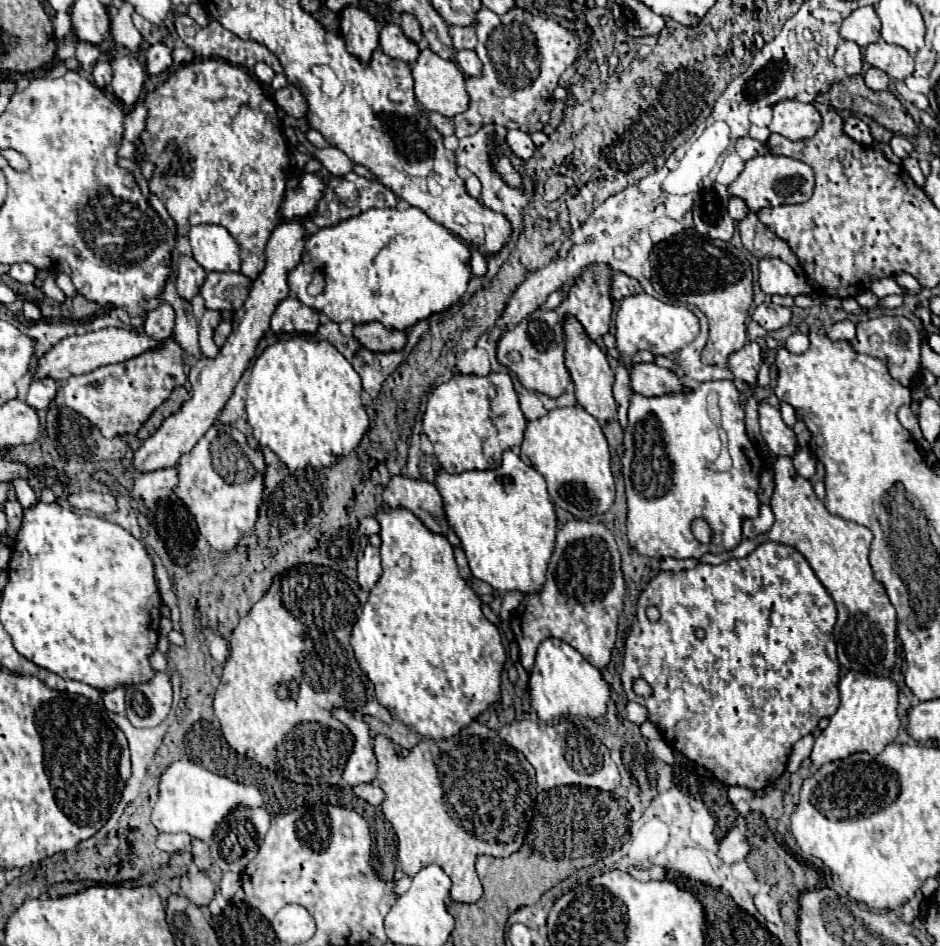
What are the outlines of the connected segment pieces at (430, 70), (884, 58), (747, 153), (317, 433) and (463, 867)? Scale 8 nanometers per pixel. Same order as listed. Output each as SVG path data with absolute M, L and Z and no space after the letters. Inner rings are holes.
M424 47L420 51L420 57L416 59L416 63L412 65L412 77L414 77L414 95L426 111L438 111L446 117L452 117L452 115L458 115L460 111L468 109L466 75L460 71L456 61L442 59L430 47Z
M882 39L866 47L864 59L872 67L884 71L892 81L904 81L908 75L914 73L914 59L908 55L908 51Z
M742 137L742 139L738 139L736 145L734 145L734 149L736 149L736 153L738 153L744 161L748 161L748 159L752 159L752 157L756 157L756 155L768 155L768 153L770 153L764 143L760 143L760 141L752 139L752 137Z
M292 335L268 345L254 361L246 419L258 443L270 447L288 469L330 467L338 455L348 455L368 429L360 391L358 373L332 343Z
M470 723L452 739L422 739L406 757L396 755L396 747L388 737L376 735L374 753L378 759L376 783L384 791L386 799L382 803L384 817L392 823L398 837L398 865L404 875L414 877L424 865L436 863L452 879L450 897L460 903L474 903L482 895L480 879L474 871L474 859L478 855L510 857L516 853L524 841L526 829L532 819L534 799L536 799L536 779L534 767L526 757L512 749L506 741L498 737L494 729L482 723Z

